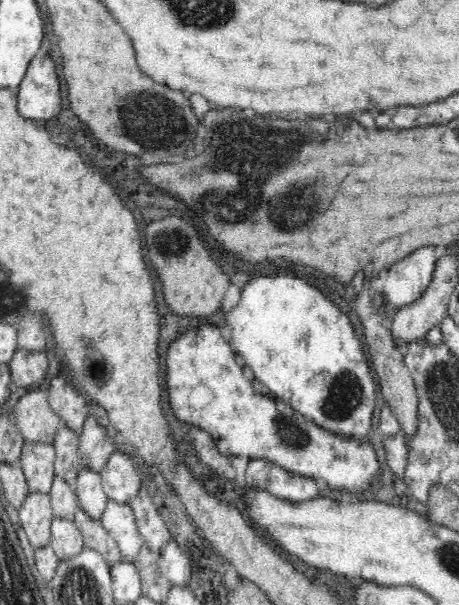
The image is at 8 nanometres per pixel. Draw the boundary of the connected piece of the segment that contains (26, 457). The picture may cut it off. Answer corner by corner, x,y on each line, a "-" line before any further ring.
24,441
19,464
24,472
29,492
50,492
55,476
55,459
54,443

